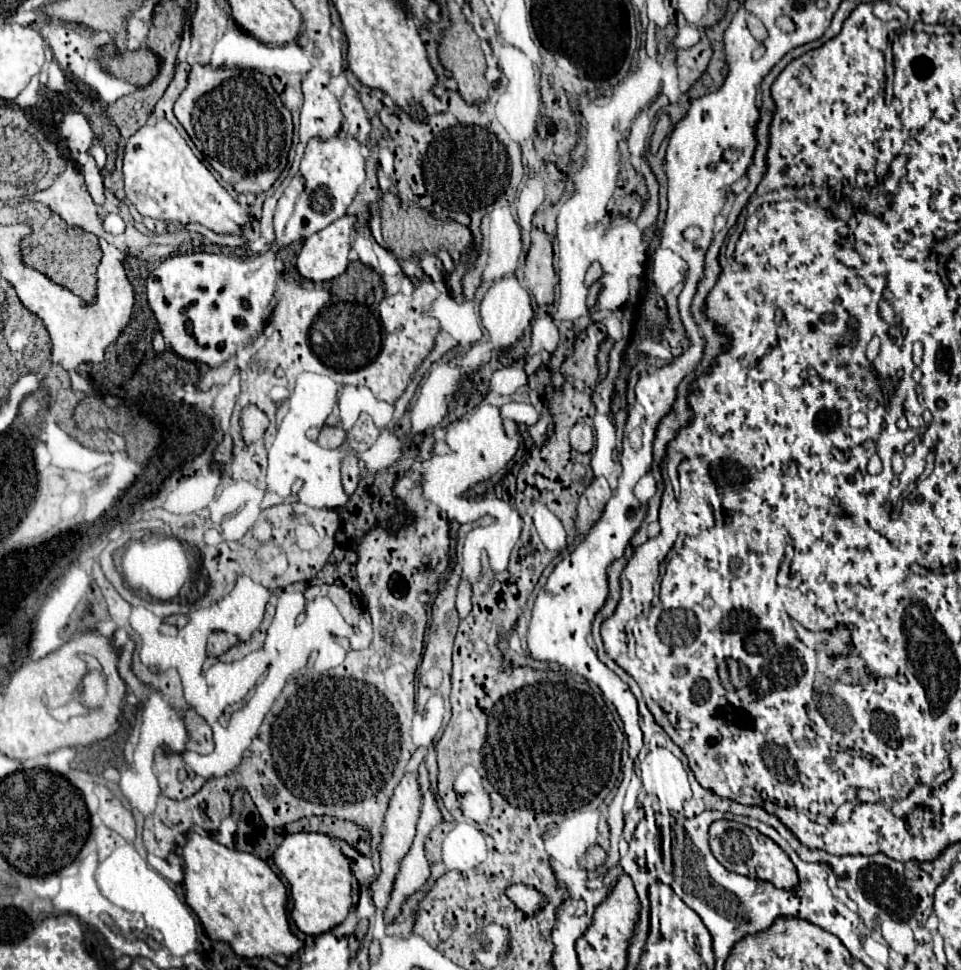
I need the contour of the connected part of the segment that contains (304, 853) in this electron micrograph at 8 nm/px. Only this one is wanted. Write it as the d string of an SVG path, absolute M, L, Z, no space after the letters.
M300 832L290 834L274 852L274 864L290 884L294 908L290 912L294 924L304 934L324 934L336 928L352 908L352 870L350 858L334 846L334 838L326 834Z

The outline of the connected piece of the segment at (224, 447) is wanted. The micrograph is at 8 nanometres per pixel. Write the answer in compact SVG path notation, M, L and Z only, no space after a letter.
M224 434L222 442L214 450L214 460L216 462L228 462L230 454L232 454L232 438L230 438L230 434Z

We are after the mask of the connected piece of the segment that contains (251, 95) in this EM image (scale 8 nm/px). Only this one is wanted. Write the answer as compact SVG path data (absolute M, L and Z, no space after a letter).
M194 66L186 90L174 104L174 114L202 156L238 194L266 192L286 166L292 116L264 74Z

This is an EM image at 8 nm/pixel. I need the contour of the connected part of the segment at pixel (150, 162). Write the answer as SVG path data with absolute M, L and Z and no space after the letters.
M168 120L136 130L124 152L124 192L142 216L166 222L196 222L216 234L236 234L248 222L248 214L226 194L208 168L196 158L186 140Z

